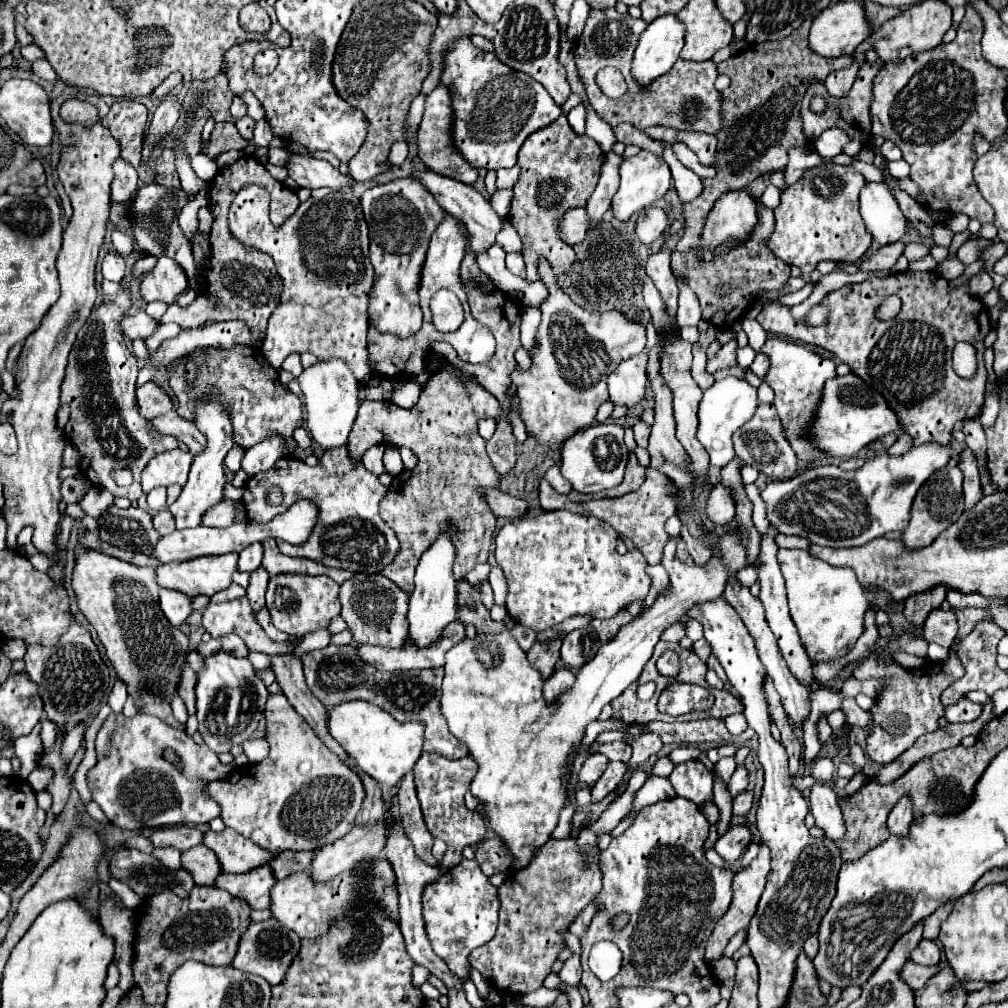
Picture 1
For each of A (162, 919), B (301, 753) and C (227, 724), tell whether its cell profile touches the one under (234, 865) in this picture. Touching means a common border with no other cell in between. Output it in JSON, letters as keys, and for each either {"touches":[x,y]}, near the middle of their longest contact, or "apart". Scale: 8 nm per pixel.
{"A":"apart","B":{"touches":[251,840]},"C":"apart"}

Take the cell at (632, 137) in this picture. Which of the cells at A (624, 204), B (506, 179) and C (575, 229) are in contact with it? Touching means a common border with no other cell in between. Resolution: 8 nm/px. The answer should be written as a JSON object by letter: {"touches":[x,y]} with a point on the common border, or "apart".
{"A":{"touches":[652,152]},"B":"apart","C":"apart"}

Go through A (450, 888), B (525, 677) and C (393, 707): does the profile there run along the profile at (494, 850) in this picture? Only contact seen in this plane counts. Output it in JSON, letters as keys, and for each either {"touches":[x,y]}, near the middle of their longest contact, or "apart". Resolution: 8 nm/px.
{"A":{"touches":[481,867]},"B":{"touches":[505,847]},"C":"apart"}

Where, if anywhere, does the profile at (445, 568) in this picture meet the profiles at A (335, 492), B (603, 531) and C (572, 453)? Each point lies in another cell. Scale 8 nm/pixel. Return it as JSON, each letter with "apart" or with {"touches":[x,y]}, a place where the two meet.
{"A":"apart","B":"apart","C":"apart"}

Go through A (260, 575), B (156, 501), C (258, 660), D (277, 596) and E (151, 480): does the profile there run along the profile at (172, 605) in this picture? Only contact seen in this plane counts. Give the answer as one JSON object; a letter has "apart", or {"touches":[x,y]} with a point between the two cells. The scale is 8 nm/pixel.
{"A":"apart","B":"apart","C":"apart","D":"apart","E":"apart"}

